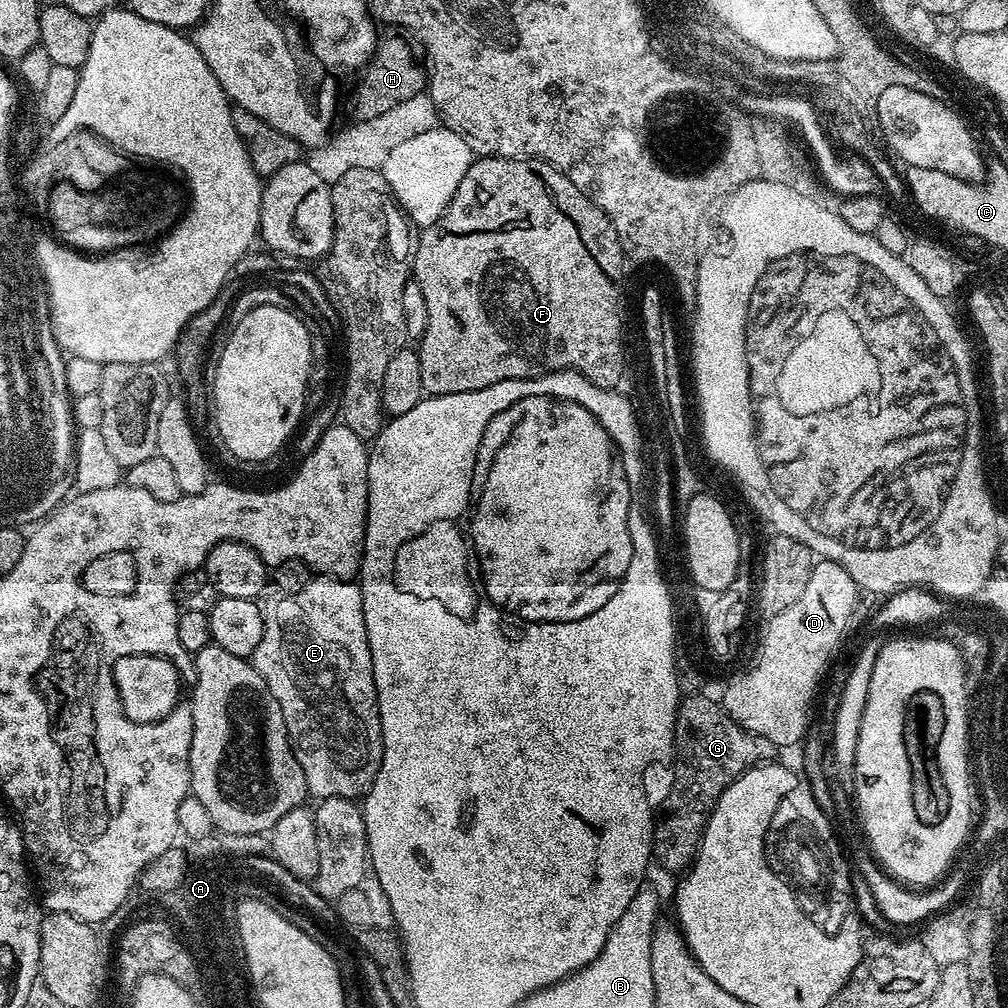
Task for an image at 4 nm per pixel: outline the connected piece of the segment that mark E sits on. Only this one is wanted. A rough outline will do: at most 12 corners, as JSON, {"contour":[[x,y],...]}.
{"contour":[[360,585],[263,609],[250,663],[317,801],[384,743]]}

